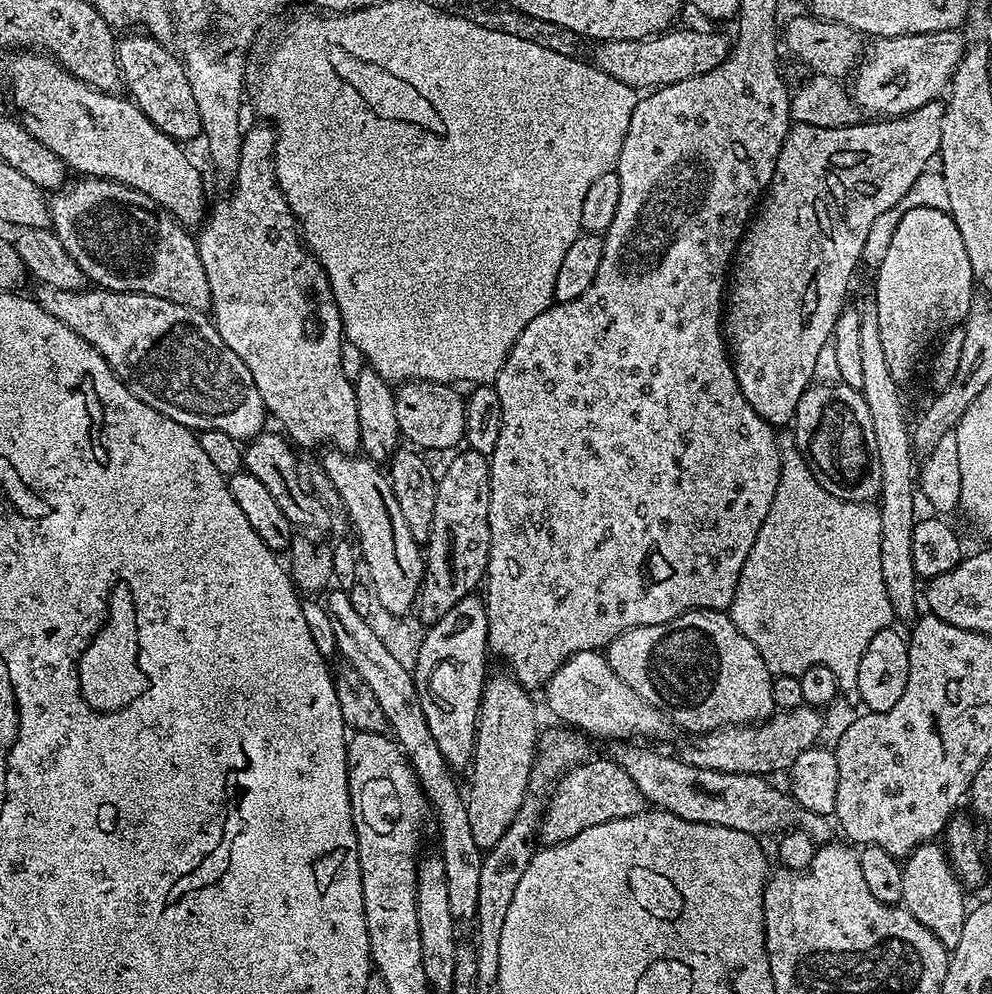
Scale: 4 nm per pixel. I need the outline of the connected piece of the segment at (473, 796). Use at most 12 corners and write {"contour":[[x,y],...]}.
{"contour":[[489,675],[476,722],[470,830],[481,850],[528,795],[538,727],[529,689]]}

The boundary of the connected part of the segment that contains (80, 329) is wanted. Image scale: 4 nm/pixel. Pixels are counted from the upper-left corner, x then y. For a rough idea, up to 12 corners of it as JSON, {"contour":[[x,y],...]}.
{"contour":[[40,284],[146,406],[237,442],[265,431],[246,362],[201,309]]}

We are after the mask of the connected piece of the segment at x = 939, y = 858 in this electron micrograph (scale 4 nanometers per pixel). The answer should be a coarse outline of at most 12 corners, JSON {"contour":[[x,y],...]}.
{"contour":[[939,843],[903,861],[900,904],[949,950],[969,913]]}

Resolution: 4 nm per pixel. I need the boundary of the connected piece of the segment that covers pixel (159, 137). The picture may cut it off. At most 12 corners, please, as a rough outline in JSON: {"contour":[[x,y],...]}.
{"contour":[[20,50],[24,129],[69,169],[137,188],[185,226],[204,184],[131,99]]}

